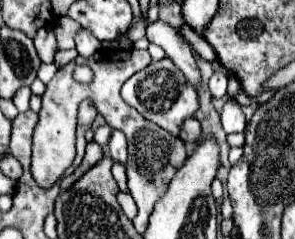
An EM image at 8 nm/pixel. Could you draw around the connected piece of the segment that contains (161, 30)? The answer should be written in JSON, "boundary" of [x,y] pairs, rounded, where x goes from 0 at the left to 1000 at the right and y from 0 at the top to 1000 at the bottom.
{"boundary":[[[529,84],[529,92],[502,92],[502,109],[495,109],[495,159],[515,184],[536,184],[563,218],[563,234],[624,301],[624,318],[644,335],[644,351],[671,360],[671,343],[678,343],[678,293],[664,285],[664,251],[658,251],[651,201],[610,151],[610,126],[583,117],[556,84]]]}

